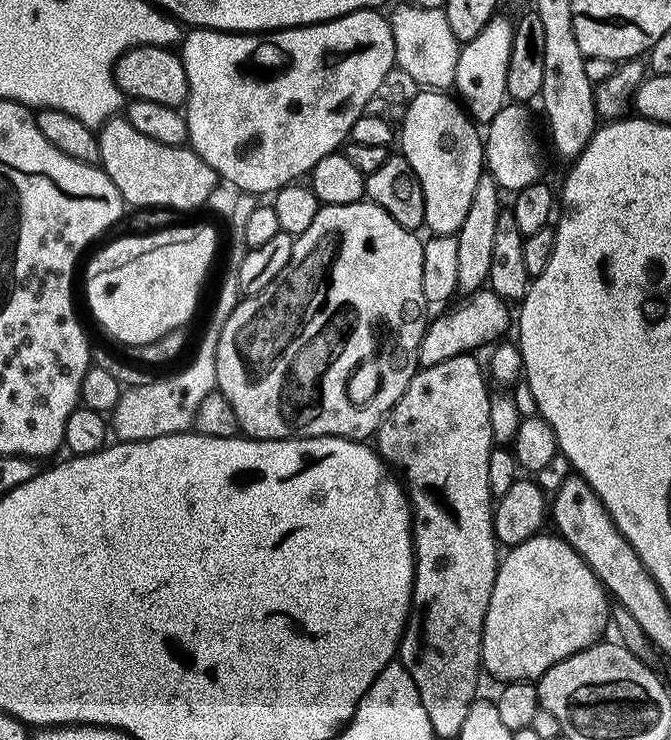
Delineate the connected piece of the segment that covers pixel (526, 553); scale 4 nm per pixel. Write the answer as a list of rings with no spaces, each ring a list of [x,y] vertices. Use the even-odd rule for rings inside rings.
[[[537,534],[526,542],[513,544],[507,549],[508,557],[499,561],[496,581],[484,619],[484,637],[480,658],[485,673],[497,676],[500,682],[513,680],[539,681],[550,666],[562,662],[569,654],[597,643],[596,619],[609,615],[609,597],[604,585],[591,567],[559,535]]]

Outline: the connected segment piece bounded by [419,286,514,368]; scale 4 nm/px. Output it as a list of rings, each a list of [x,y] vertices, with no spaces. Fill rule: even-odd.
[[[488,286],[471,293],[457,308],[449,307],[436,321],[429,323],[424,329],[424,337],[420,343],[420,368],[429,368],[438,362],[446,362],[446,358],[467,356],[475,353],[475,348],[487,349],[501,339],[500,336],[514,324],[514,312],[509,301],[504,300]]]

